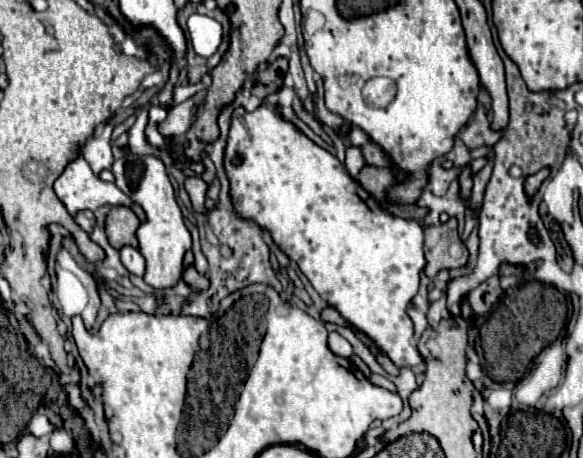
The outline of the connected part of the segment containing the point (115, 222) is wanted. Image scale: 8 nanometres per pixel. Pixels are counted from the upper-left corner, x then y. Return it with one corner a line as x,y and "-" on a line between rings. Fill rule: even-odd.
113,207
109,211
105,233
113,249
119,251
125,245
137,247
137,237
135,237
137,229
139,229
139,219
129,207

